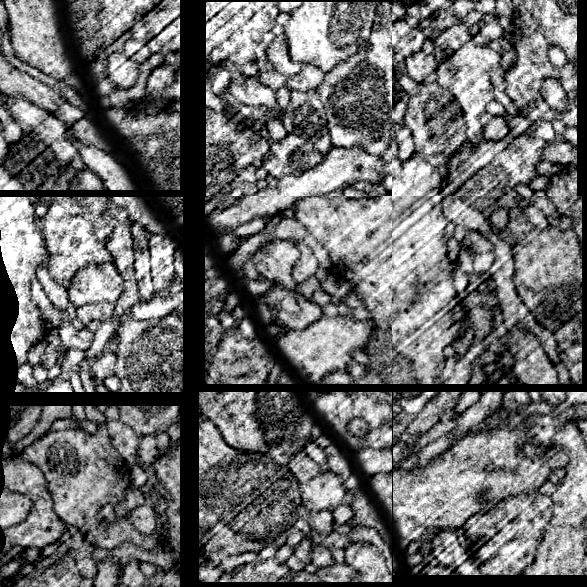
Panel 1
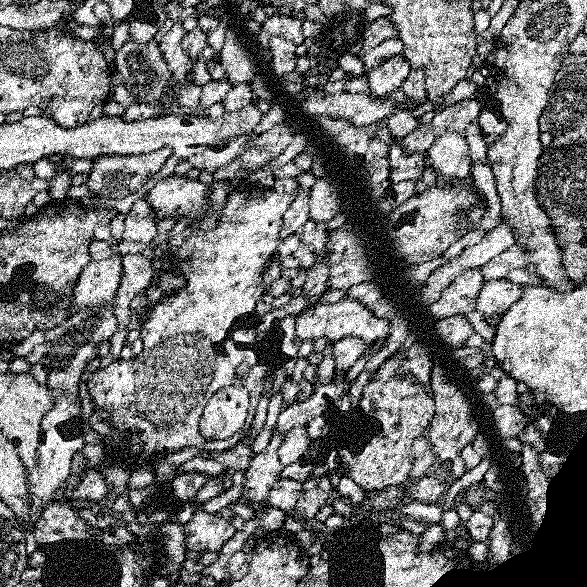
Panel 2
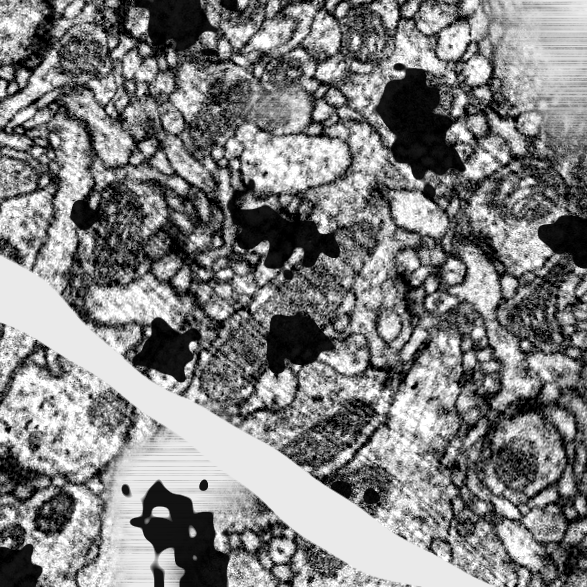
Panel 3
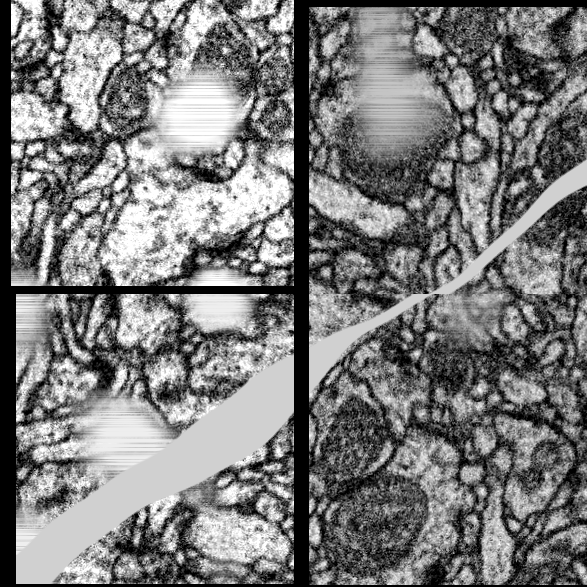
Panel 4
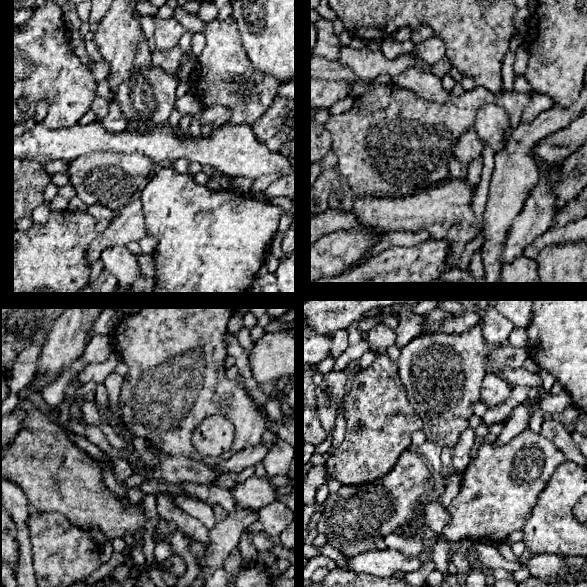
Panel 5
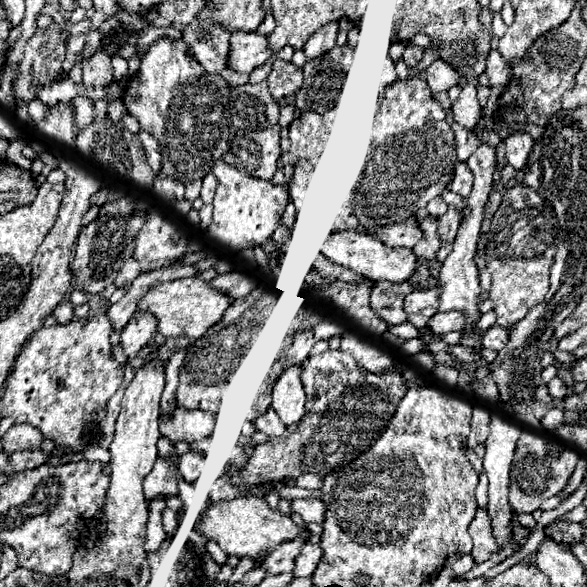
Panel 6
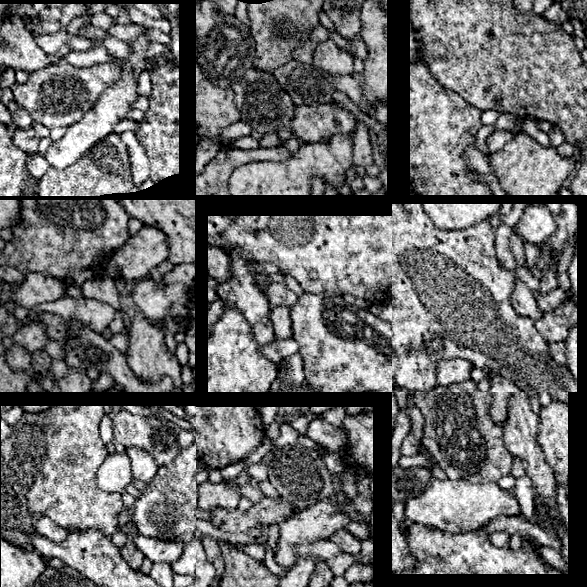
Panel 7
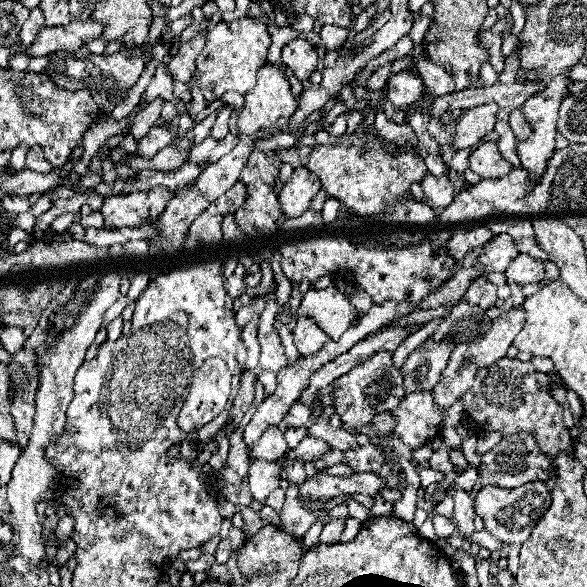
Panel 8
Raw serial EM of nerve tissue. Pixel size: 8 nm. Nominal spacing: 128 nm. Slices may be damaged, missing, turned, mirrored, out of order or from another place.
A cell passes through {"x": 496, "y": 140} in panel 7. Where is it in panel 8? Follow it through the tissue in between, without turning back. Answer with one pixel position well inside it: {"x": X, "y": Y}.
{"x": 263, "y": 477}

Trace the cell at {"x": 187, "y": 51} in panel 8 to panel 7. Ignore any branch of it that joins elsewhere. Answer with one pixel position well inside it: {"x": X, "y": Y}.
{"x": 249, "y": 491}

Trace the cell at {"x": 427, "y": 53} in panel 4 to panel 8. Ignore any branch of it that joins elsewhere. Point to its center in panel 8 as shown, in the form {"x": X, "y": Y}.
{"x": 404, "y": 89}

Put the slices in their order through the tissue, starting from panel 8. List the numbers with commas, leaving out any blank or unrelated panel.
8, 2, 5, 1, 4, 6, 3, 7

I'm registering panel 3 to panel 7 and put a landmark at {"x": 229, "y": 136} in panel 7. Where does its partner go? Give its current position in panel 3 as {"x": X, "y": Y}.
{"x": 366, "y": 111}

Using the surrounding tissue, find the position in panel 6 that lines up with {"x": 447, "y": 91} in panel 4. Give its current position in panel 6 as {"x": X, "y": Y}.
{"x": 448, "y": 127}

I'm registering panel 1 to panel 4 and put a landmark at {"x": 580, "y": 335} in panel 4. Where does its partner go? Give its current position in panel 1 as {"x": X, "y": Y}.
{"x": 21, "y": 327}

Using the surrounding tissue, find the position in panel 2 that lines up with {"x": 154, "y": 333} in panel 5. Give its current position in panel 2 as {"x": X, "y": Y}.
{"x": 168, "y": 310}

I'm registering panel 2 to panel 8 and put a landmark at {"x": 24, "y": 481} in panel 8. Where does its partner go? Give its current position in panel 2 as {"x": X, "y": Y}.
{"x": 31, "y": 487}

